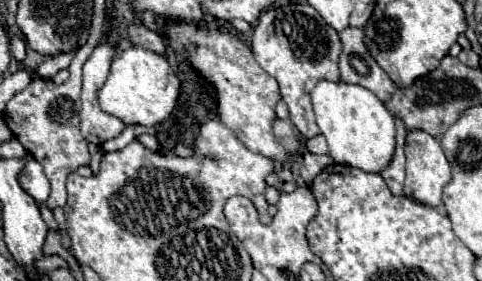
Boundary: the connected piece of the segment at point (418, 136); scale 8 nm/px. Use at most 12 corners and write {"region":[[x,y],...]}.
{"region":[[409,131],[405,195],[441,205],[451,167],[435,137]]}

